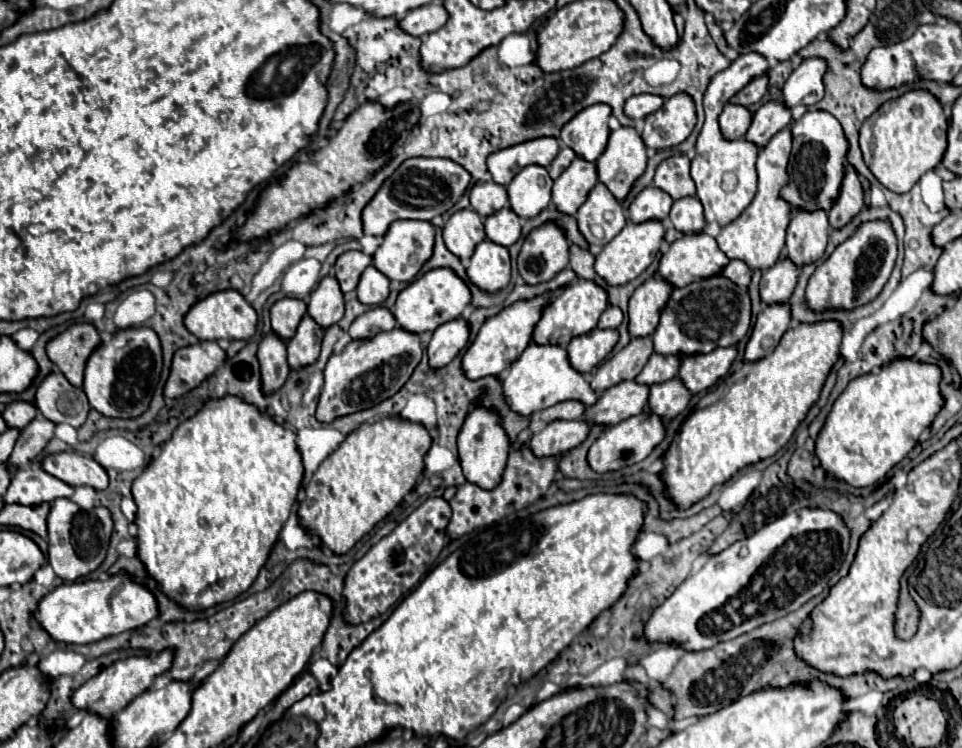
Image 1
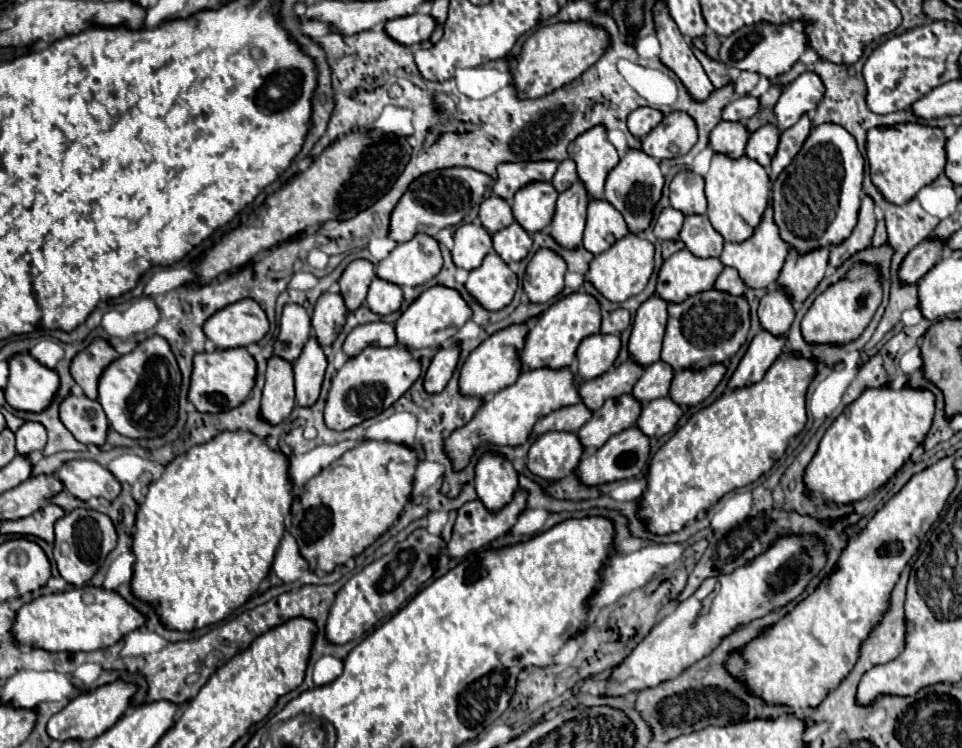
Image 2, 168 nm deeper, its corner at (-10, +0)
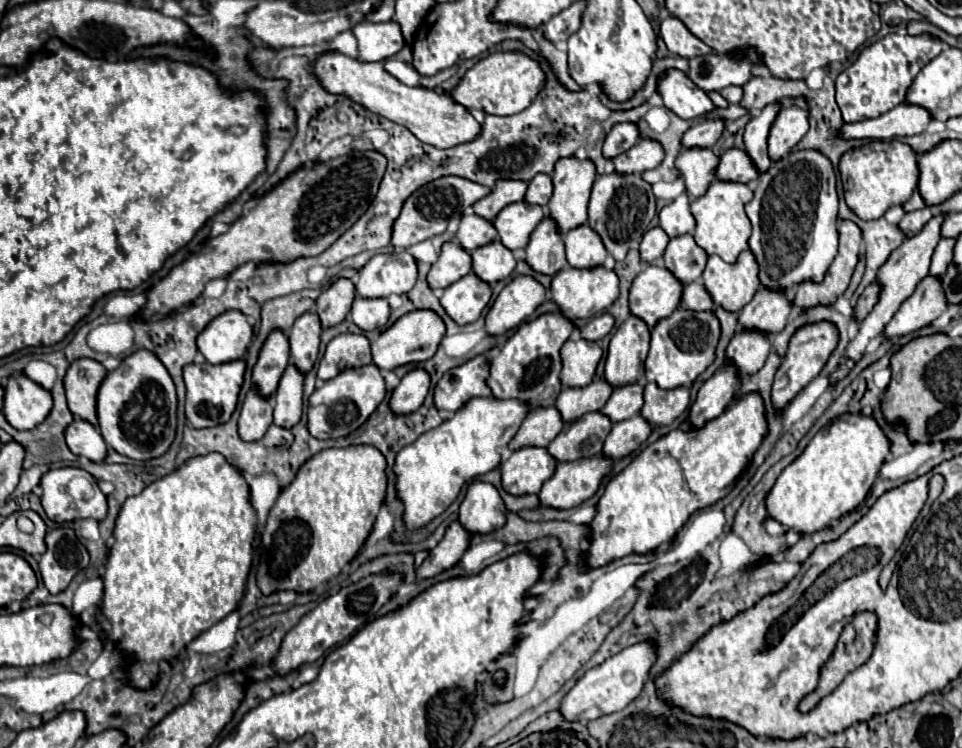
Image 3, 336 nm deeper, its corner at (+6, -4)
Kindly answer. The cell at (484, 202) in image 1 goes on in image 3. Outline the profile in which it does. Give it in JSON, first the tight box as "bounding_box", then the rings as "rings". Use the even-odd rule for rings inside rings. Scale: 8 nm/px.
{"bounding_box":[456,214,498,250],"rings":[[[466,214],[460,222],[460,228],[456,232],[456,238],[460,240],[460,244],[464,246],[464,250],[474,250],[478,246],[484,246],[492,240],[498,238],[498,232],[494,228],[494,224],[478,214]]]}

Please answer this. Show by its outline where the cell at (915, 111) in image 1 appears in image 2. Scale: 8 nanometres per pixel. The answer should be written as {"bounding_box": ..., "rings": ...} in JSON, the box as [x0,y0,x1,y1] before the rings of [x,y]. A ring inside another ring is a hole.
{"bounding_box":[866,124,944,206],"rings":[[[902,124],[894,128],[872,128],[866,140],[866,160],[870,164],[872,184],[888,202],[896,206],[910,202],[920,188],[932,184],[944,172],[944,144],[944,132],[932,126]]]}

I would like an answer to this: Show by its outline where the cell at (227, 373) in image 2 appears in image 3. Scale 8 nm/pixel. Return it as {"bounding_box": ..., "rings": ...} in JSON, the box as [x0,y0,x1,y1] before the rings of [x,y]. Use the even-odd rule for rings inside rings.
{"bounding_box":[184,360,244,428],"rings":[[[230,360],[224,364],[188,364],[184,366],[184,382],[186,382],[186,418],[194,428],[210,428],[224,424],[238,402],[238,392],[244,376],[244,360]]]}

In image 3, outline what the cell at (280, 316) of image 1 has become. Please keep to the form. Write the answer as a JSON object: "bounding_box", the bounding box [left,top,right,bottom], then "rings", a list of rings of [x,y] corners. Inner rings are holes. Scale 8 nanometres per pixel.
{"bounding_box":[252,328,290,398],"rings":[[[274,328],[266,338],[264,346],[260,348],[260,354],[252,372],[254,384],[258,386],[260,394],[264,394],[266,398],[270,398],[272,392],[276,390],[280,376],[288,366],[288,358],[290,358],[288,338],[280,328]]]}

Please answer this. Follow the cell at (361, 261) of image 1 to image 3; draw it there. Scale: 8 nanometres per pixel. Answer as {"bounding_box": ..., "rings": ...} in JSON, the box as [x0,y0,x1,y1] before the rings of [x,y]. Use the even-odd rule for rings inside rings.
{"bounding_box":[316,278,356,328],"rings":[[[338,278],[326,290],[322,290],[322,294],[316,300],[318,304],[316,312],[320,316],[322,328],[340,324],[348,316],[354,296],[356,296],[356,288],[348,278]]]}

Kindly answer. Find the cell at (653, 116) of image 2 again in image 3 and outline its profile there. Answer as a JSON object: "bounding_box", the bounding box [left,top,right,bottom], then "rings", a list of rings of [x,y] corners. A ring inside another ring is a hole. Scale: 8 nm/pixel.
{"bounding_box":[604,122,640,158],"rings":[[[620,122],[620,124],[614,124],[614,128],[608,132],[606,136],[606,142],[604,142],[604,156],[606,158],[614,158],[618,154],[622,154],[624,150],[632,148],[638,140],[640,132],[638,132],[638,126],[632,124],[632,122]]]}

